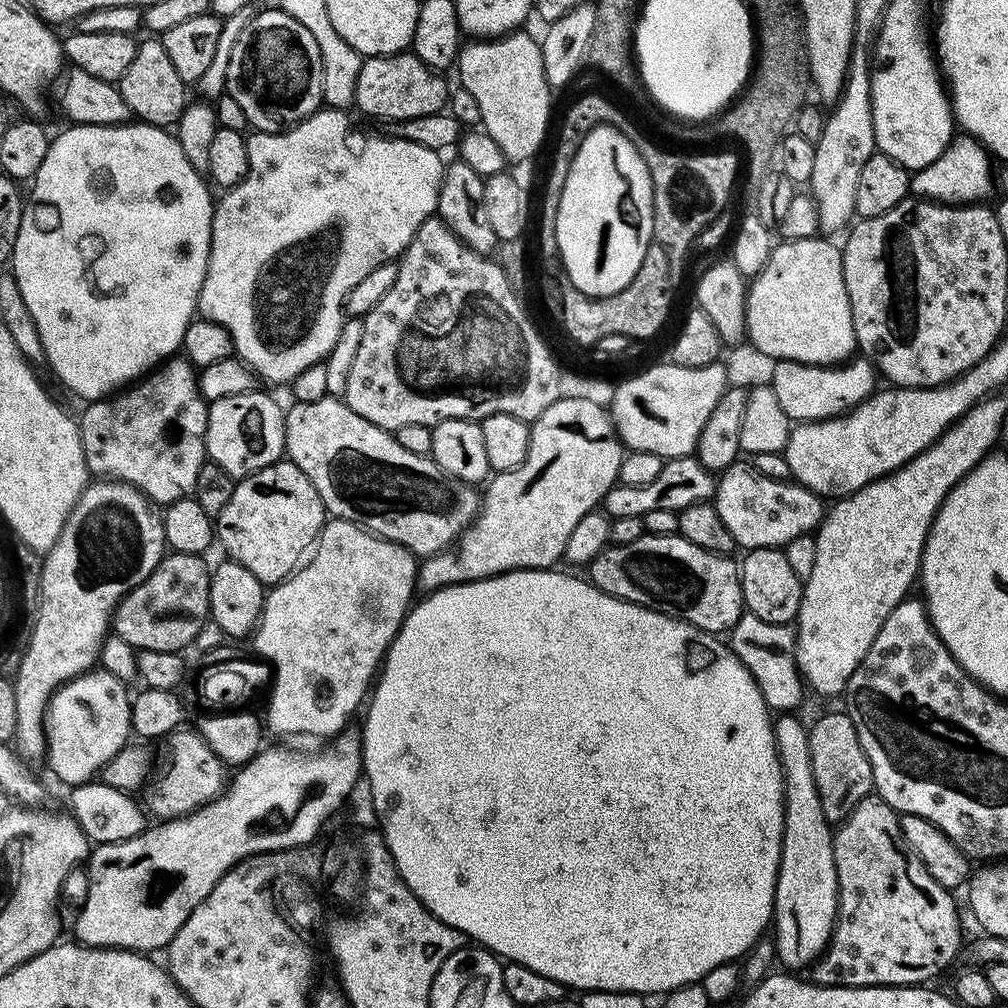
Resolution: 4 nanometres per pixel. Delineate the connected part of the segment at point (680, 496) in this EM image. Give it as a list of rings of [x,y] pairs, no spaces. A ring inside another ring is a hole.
[[[695,455],[674,456],[665,459],[662,474],[658,474],[658,478],[654,478],[654,482],[646,486],[626,486],[617,483],[605,494],[602,508],[612,520],[631,516],[643,518],[650,514],[650,510],[670,510],[678,514],[695,504],[709,503],[716,494],[716,481],[717,477],[702,467],[696,461]]]

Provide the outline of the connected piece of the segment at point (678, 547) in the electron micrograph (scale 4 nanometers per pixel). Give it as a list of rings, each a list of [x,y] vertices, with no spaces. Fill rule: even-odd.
[[[645,534],[633,544],[612,544],[603,548],[598,558],[587,565],[586,572],[595,588],[601,588],[614,598],[645,604],[647,608],[684,620],[703,632],[728,634],[746,611],[740,569],[732,559],[731,555],[694,546],[694,542],[679,534]]]

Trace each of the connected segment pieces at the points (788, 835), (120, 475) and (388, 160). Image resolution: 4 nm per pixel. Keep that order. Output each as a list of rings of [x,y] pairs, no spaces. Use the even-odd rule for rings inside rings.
[[[780,714],[774,720],[774,738],[778,758],[784,775],[784,833],[782,834],[782,854],[780,855],[780,873],[776,879],[776,897],[774,898],[774,956],[785,969],[807,969],[824,955],[825,948],[832,938],[832,927],[836,925],[836,907],[838,906],[838,874],[834,866],[834,828],[829,823],[819,801],[815,788],[814,770],[811,768],[811,747],[808,744],[809,729],[796,717],[796,714]]]
[[[187,358],[176,359],[163,361],[135,386],[125,387],[111,398],[91,401],[85,407],[88,409],[78,416],[82,450],[89,473],[96,478],[118,480],[134,486],[157,506],[167,506],[191,497],[196,491],[198,470],[202,470],[206,462],[204,439],[209,401],[200,392],[198,376],[191,362]]]
[[[317,110],[313,116],[293,124],[283,132],[257,132],[253,131],[247,137],[246,154],[250,158],[248,173],[242,178],[240,184],[235,184],[223,193],[224,196],[215,201],[212,214],[212,245],[208,255],[208,269],[206,278],[202,282],[198,312],[201,317],[228,332],[232,340],[235,355],[244,362],[262,381],[269,380],[272,384],[287,385],[302,370],[310,366],[327,361],[332,347],[340,340],[340,331],[344,328],[346,315],[344,302],[354,286],[362,278],[370,274],[380,264],[395,261],[407,248],[414,238],[418,226],[426,222],[436,212],[440,183],[444,177],[446,167],[441,153],[433,148],[418,146],[418,142],[397,140],[395,135],[371,136],[368,132],[352,132],[352,120],[349,113],[344,110]]]

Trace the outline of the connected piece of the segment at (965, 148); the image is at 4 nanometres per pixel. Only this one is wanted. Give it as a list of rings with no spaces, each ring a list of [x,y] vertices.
[[[967,134],[961,135],[961,137],[961,140],[960,137],[953,139],[948,149],[934,162],[930,162],[930,166],[915,169],[911,173],[910,192],[913,197],[934,200],[937,204],[975,204],[987,201],[987,196],[994,192],[993,157],[980,141],[972,139]]]

